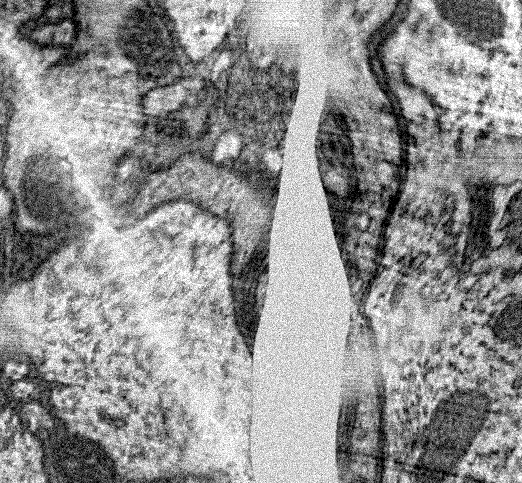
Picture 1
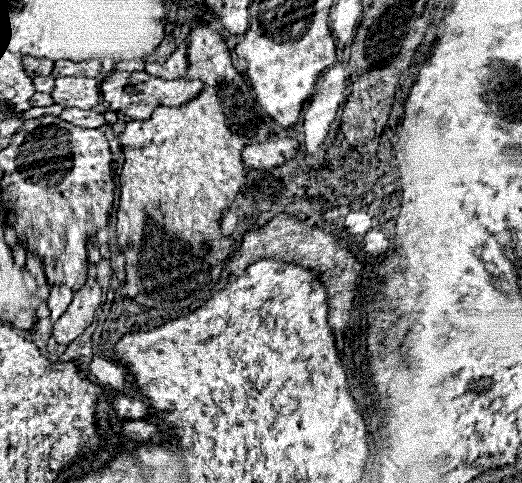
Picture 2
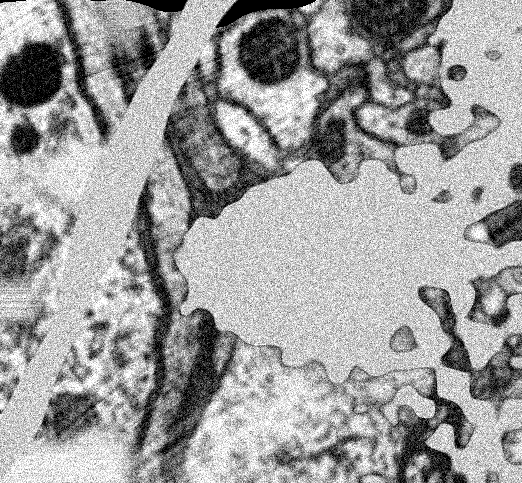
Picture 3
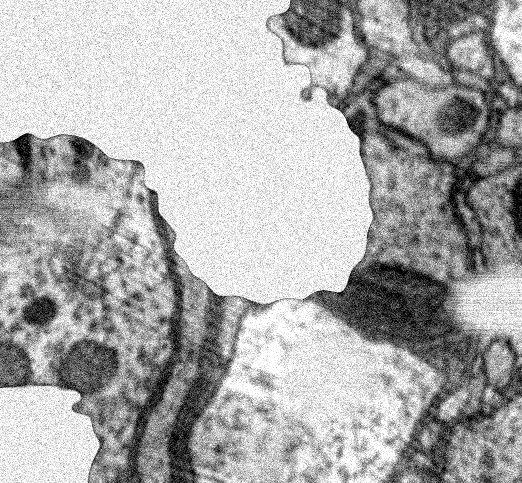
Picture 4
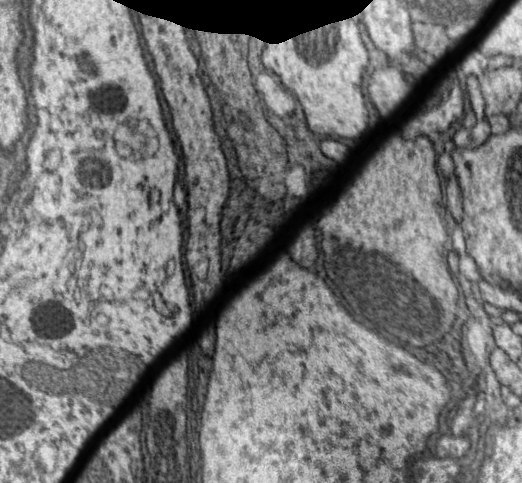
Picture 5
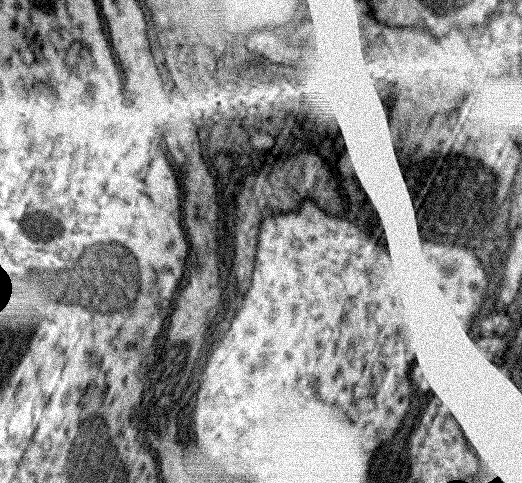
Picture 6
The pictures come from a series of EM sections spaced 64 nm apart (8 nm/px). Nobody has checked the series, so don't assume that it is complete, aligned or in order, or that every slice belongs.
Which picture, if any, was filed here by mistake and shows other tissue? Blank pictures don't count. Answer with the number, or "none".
none

